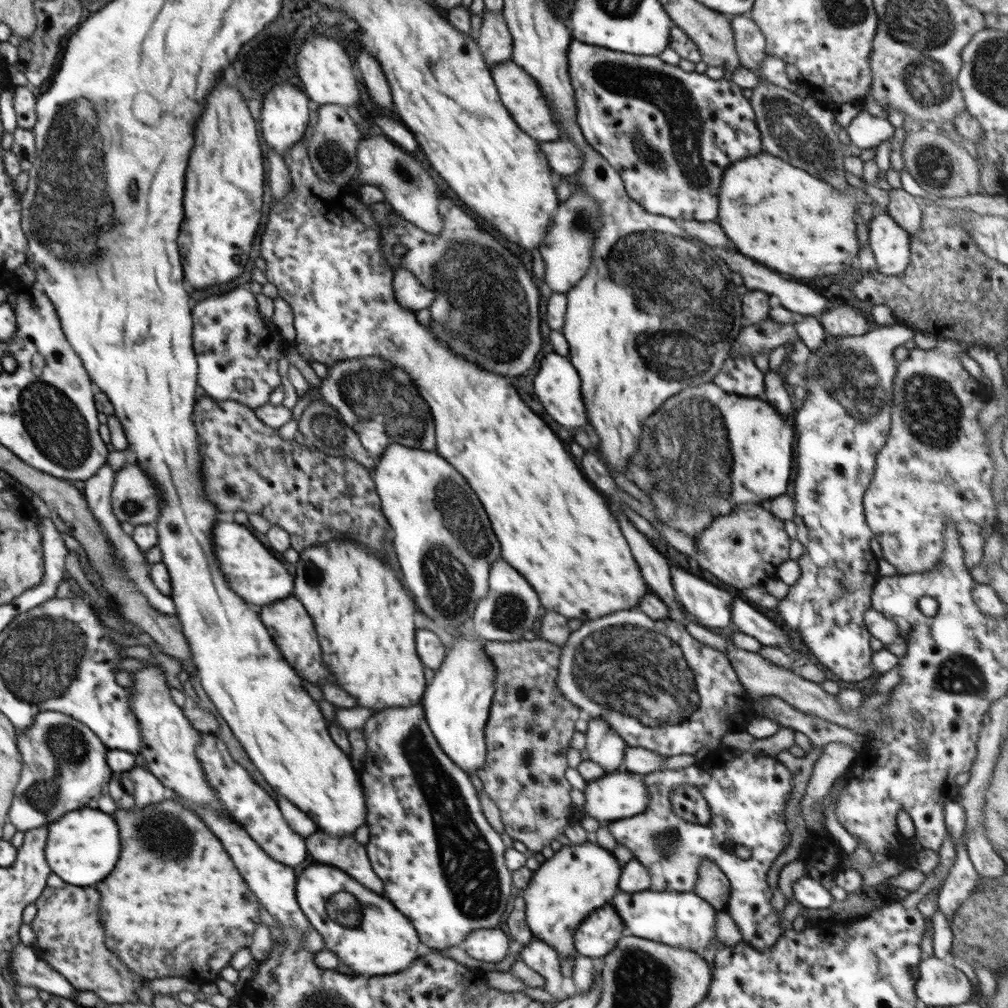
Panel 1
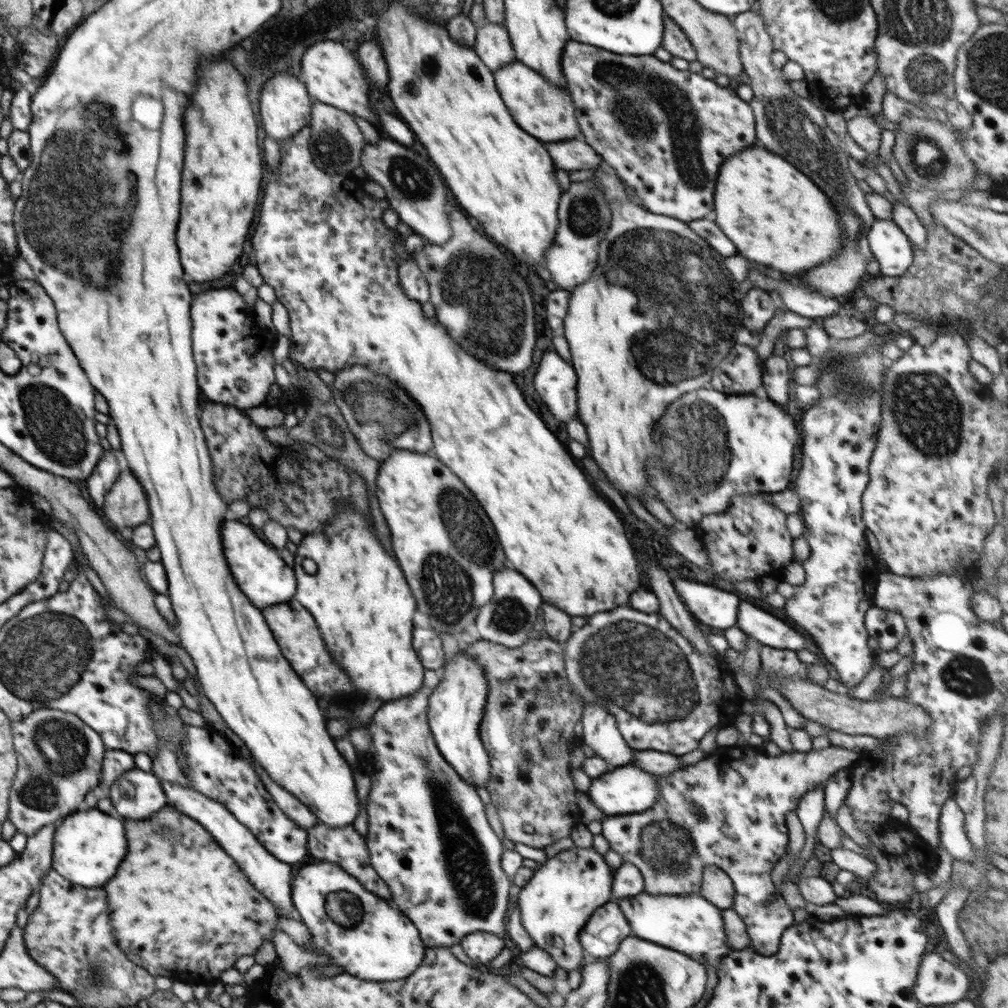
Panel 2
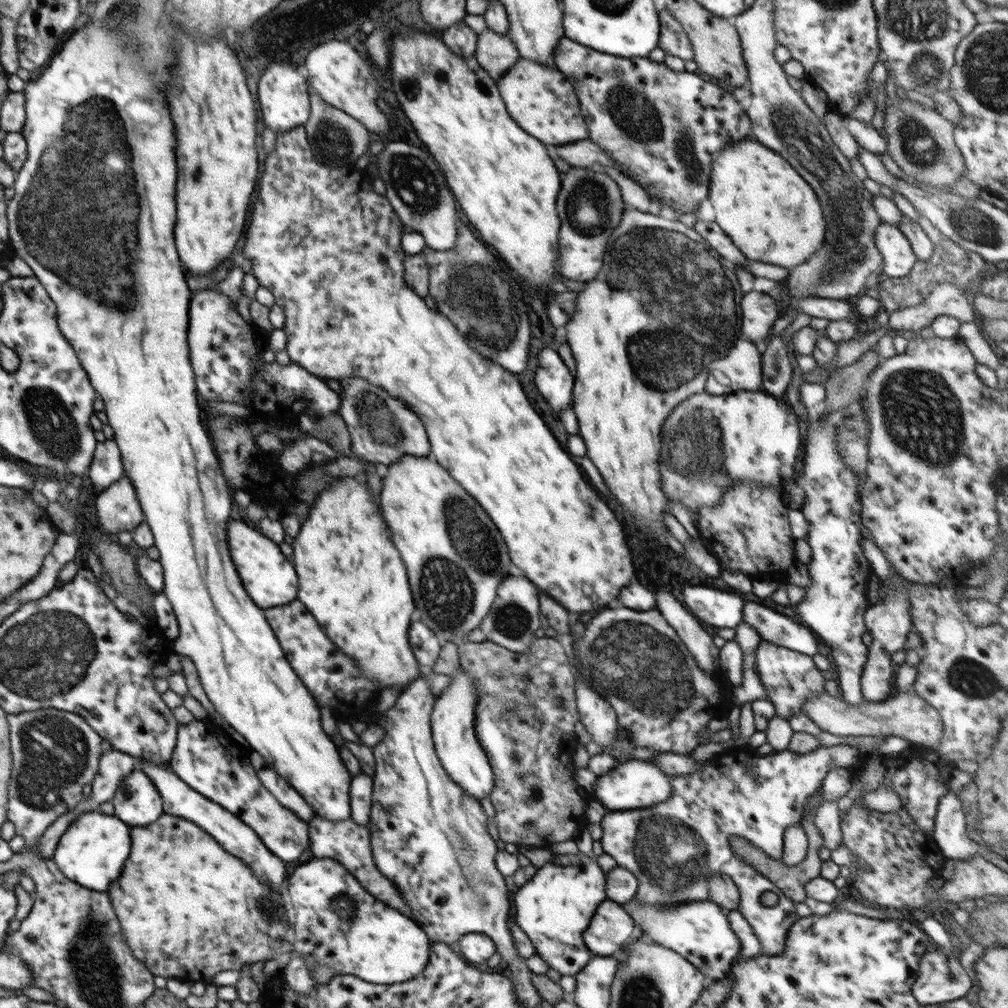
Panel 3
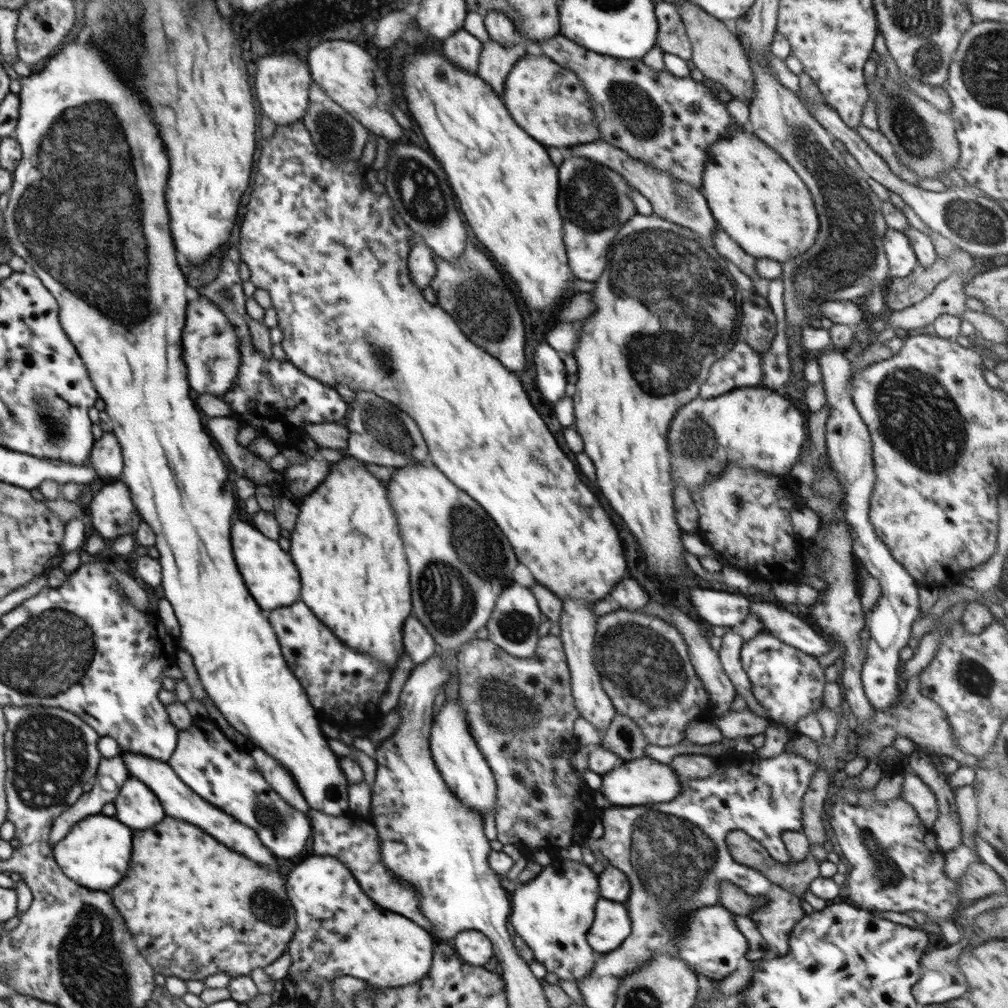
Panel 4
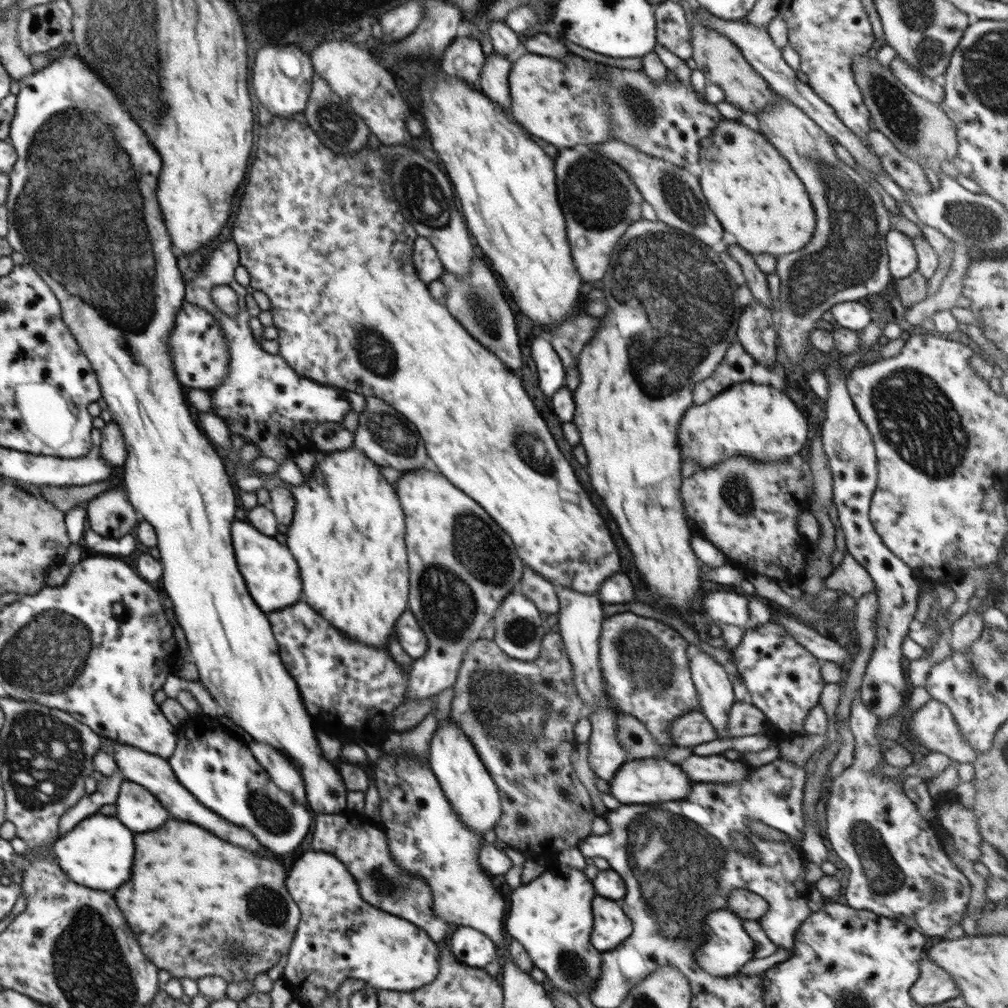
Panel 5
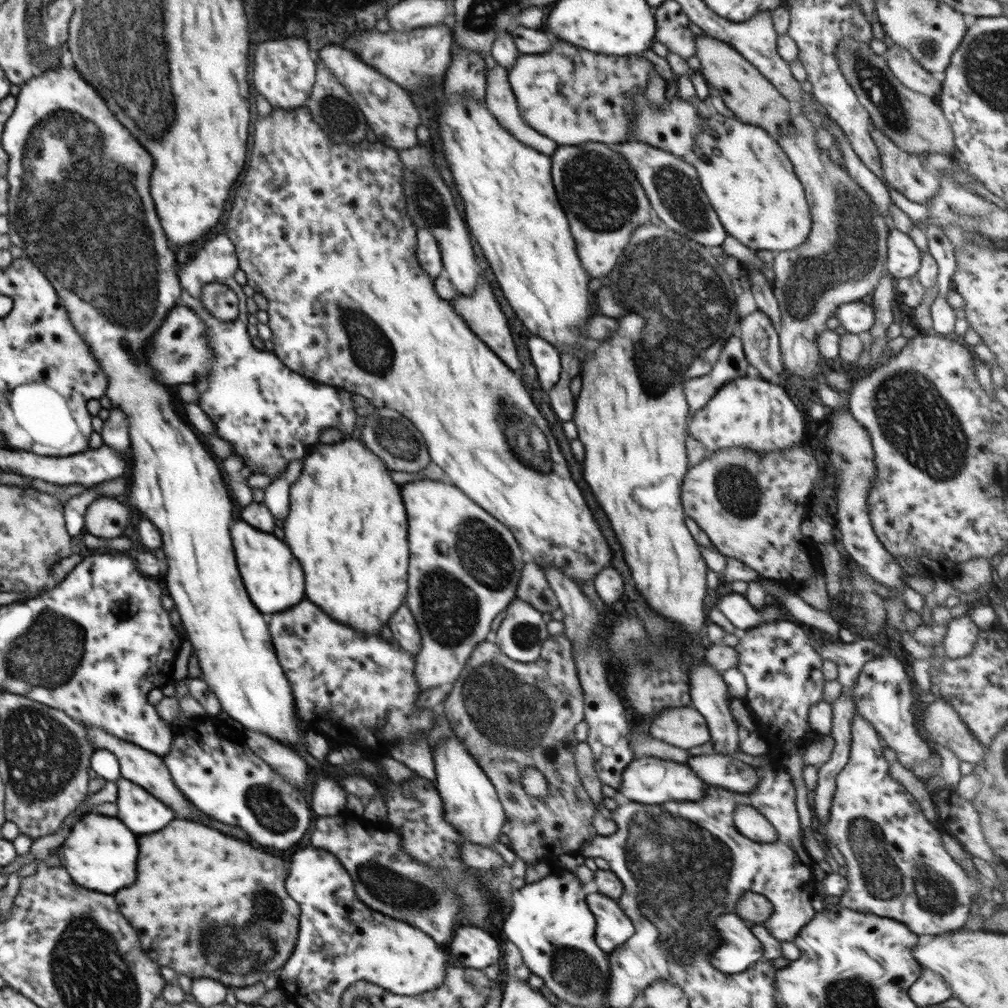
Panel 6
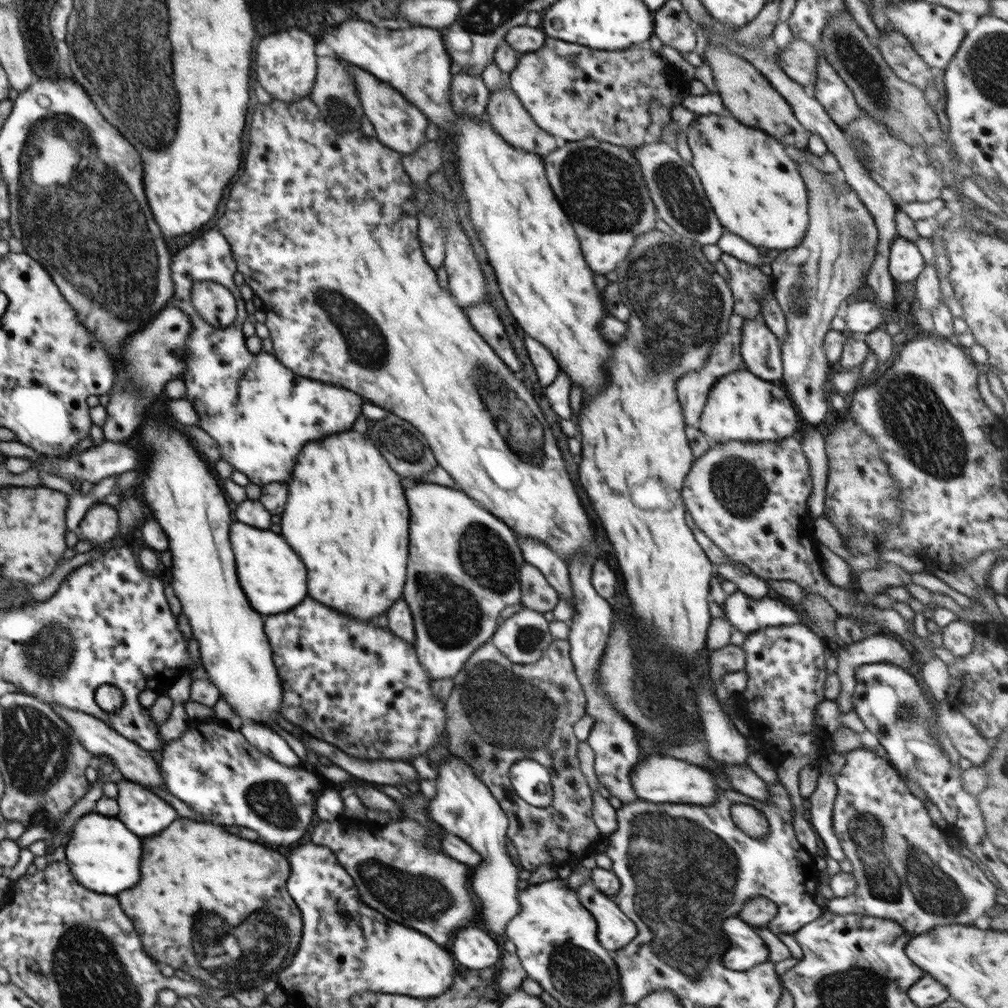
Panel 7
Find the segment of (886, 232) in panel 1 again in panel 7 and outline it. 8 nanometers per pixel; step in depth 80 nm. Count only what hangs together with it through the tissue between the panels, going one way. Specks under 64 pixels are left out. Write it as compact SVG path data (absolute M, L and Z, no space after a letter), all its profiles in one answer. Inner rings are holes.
M901 237L891 242L888 270L896 281L896 287L914 285L925 263L922 253L913 242Z

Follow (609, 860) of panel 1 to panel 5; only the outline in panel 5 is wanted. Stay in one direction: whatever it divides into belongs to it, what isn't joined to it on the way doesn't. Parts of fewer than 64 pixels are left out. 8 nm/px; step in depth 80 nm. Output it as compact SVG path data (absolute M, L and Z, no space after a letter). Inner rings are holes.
M560 864L557 871L547 869L538 878L531 880L529 883L520 884L520 886L509 894L509 901L507 905L506 917L505 917L505 928L522 946L525 951L529 954L531 961L534 963L534 967L539 968L546 974L550 980L552 980L554 988L567 992L569 995L574 996L576 993L588 994L592 990L592 987L598 985L598 980L601 975L601 952L596 950L592 946L590 937L594 926L593 923L593 910L592 910L592 899L597 895L596 889L594 888L593 881L590 880L582 869L574 869L564 864Z

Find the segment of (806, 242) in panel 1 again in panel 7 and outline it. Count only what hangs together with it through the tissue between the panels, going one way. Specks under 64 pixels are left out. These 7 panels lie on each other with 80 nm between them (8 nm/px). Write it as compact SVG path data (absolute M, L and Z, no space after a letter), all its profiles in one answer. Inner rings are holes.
M730 114L696 116L687 129L687 142L692 150L691 166L700 177L705 195L708 197L720 224L750 242L769 250L788 250L798 246L809 225L807 188L785 146L762 130L741 124Z

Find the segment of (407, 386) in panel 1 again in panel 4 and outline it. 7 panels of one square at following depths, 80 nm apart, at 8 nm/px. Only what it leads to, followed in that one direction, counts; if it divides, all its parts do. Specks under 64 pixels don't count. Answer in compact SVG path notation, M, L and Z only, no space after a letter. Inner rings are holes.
M359 390L355 391L354 401L347 405L346 427L349 430L349 441L344 450L345 455L353 456L364 463L395 468L424 462L428 458L428 448L419 426L395 403L380 398L372 391Z

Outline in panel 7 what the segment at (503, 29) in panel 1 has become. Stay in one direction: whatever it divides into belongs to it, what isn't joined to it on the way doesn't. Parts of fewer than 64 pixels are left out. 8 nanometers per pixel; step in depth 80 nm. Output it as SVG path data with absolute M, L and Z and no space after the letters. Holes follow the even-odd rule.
M498 88L489 94L487 119L512 148L542 158L556 150L554 137L541 130L511 88Z

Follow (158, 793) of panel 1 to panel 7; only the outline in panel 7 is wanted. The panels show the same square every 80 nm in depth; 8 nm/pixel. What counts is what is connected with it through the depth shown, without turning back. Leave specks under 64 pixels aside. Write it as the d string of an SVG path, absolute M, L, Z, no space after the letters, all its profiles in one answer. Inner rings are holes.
M117 782L117 797L120 818L128 830L136 836L152 836L170 826L176 820L174 808L158 797L151 789L130 782Z

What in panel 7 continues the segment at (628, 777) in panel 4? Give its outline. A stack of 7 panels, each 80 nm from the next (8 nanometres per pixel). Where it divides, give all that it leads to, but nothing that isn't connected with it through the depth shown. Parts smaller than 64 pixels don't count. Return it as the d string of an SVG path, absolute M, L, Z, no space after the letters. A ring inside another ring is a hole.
M648 756L646 760L638 761L631 772L631 785L638 800L646 802L686 802L692 805L708 806L716 798L716 786L710 774L702 768L696 768L694 764L666 758L666 756Z

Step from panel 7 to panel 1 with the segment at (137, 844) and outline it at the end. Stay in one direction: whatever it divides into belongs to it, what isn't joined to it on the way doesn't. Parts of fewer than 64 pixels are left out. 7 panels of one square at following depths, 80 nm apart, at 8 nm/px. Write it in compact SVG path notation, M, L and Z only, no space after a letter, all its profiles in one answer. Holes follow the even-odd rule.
M86 806L73 810L47 826L48 838L44 854L52 874L74 886L92 886L104 880L112 870L120 854L118 826L112 816L104 811Z

